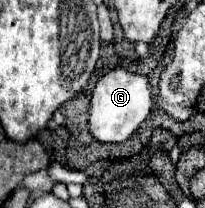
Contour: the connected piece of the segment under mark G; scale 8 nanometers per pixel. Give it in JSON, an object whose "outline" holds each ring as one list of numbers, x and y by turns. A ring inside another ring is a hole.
{"outline":[[115,68,103,78,99,78,91,96,91,116,89,130,99,142,125,142,145,118,149,118,153,108,153,94,147,76,131,74,123,68]]}

